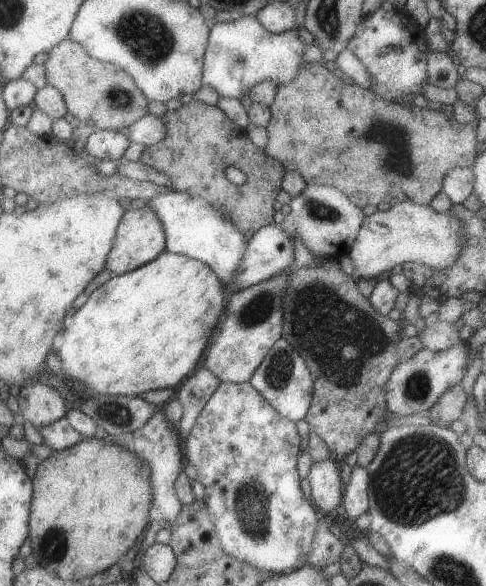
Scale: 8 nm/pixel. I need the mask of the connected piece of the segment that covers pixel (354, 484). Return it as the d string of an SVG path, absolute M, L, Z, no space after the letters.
M355 465L345 472L342 503L346 516L351 520L355 520L368 509L367 486L369 486L369 476L365 468Z

